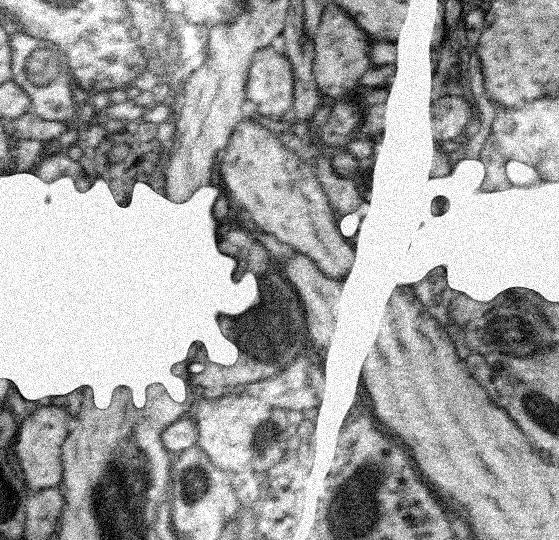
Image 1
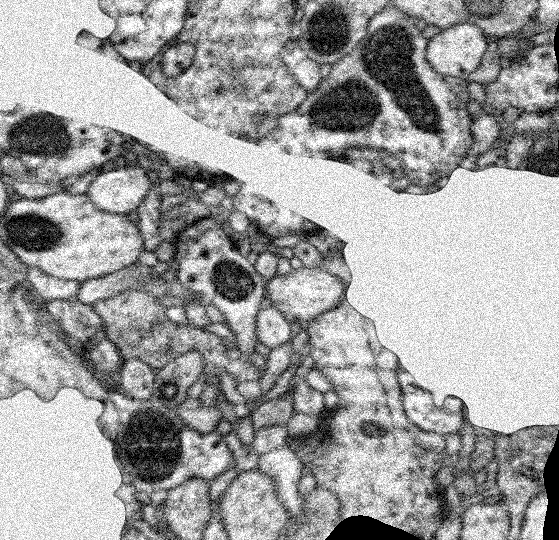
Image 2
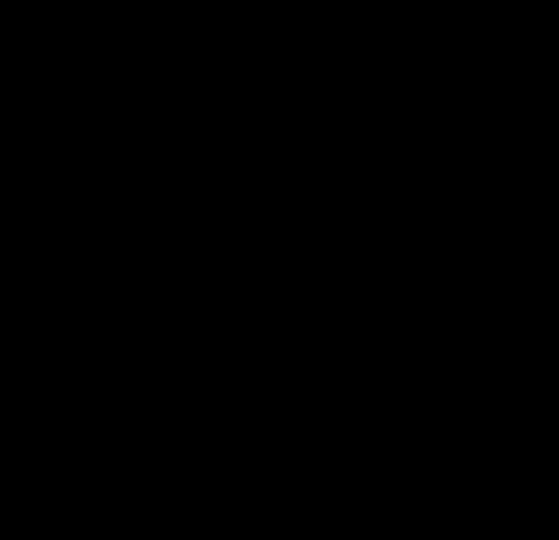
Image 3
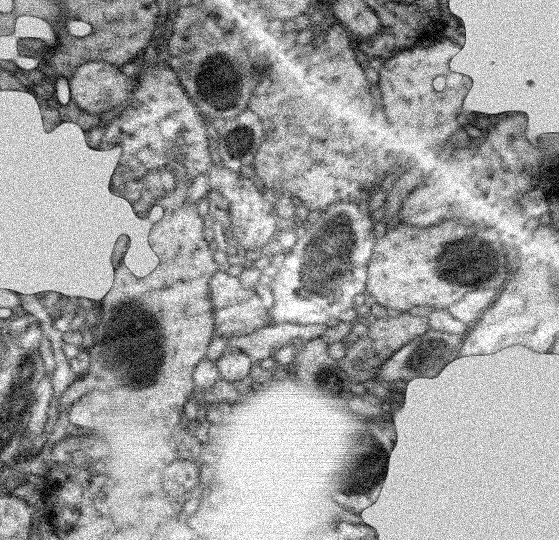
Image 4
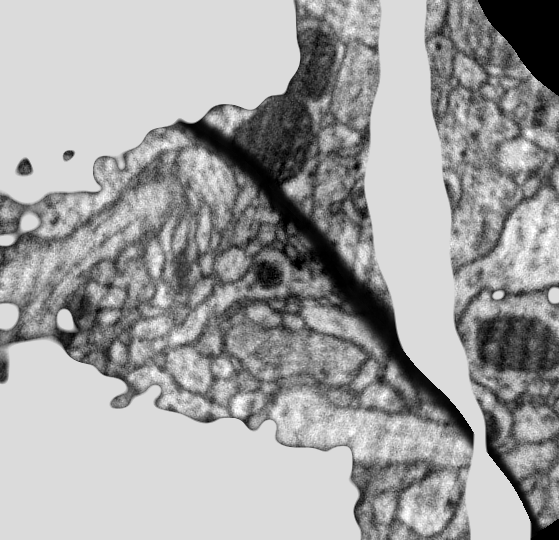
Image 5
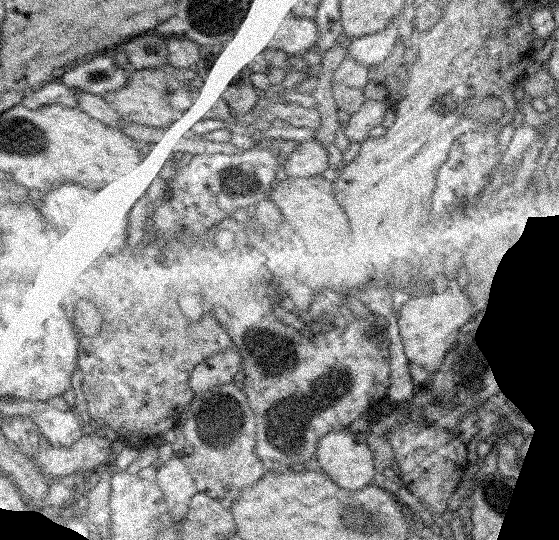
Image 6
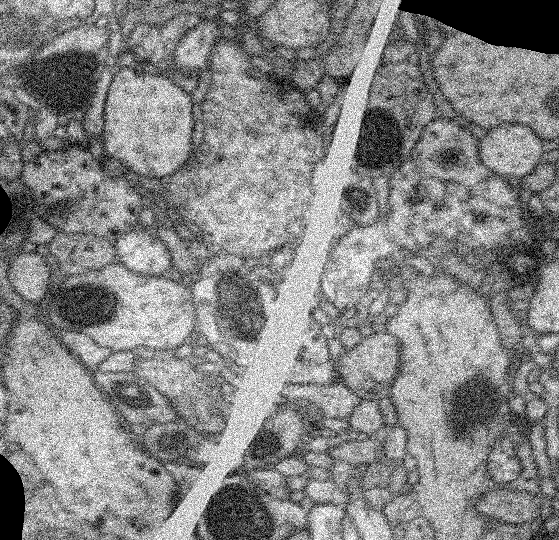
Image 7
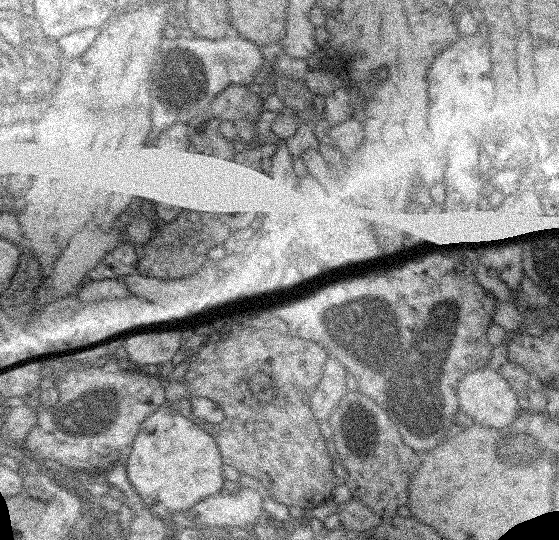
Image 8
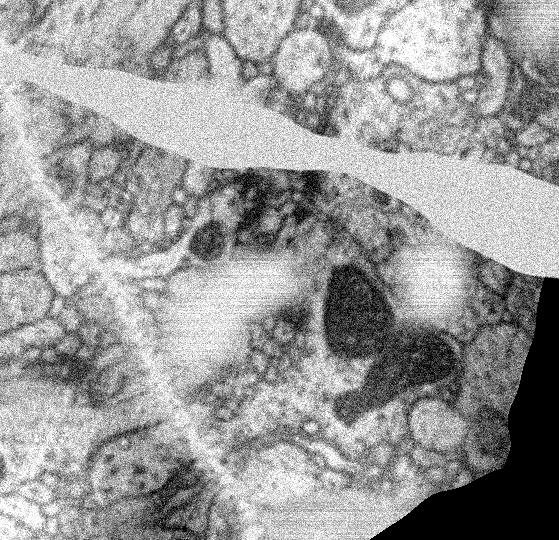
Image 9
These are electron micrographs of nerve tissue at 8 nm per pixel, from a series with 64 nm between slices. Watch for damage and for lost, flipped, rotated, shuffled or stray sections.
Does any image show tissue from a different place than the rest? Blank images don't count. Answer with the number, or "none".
1

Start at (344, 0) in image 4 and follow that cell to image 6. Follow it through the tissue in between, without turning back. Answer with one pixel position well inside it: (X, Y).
(61, 428)

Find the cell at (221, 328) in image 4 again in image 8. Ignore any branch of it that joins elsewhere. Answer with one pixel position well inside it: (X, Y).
(343, 239)

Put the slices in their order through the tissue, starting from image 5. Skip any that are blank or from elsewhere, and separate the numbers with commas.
5, 9, 8, 2, 6, 7, 4

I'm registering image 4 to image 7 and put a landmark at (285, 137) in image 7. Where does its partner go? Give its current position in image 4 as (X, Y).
(285, 87)

